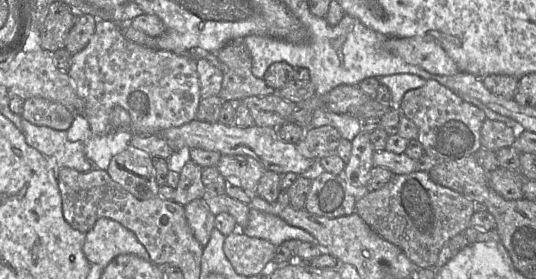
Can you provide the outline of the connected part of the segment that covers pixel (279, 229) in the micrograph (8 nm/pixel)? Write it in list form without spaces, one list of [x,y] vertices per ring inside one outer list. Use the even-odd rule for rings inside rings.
[[[251,208],[248,221],[240,231],[250,237],[264,239],[278,246],[287,240],[299,240],[318,245],[317,240],[305,230],[291,226],[273,214]]]

